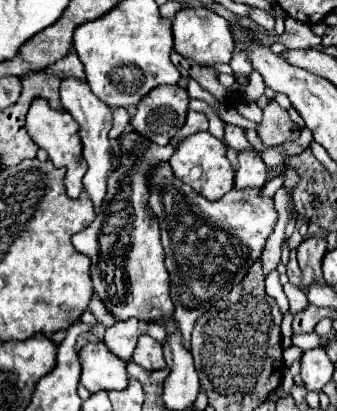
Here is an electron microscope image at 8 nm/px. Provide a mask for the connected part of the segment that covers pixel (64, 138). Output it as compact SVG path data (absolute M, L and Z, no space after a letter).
M36 99L28 111L28 117L26 117L26 127L28 127L28 133L30 137L36 141L38 147L46 149L48 151L48 157L50 161L56 165L56 167L66 167L66 193L70 199L78 199L80 193L84 191L84 185L82 185L82 177L86 175L88 171L88 165L82 157L82 141L80 141L80 135L78 135L78 129L80 125L72 119L72 115L68 113L62 113L62 111L54 111L50 109L48 101L44 99Z

